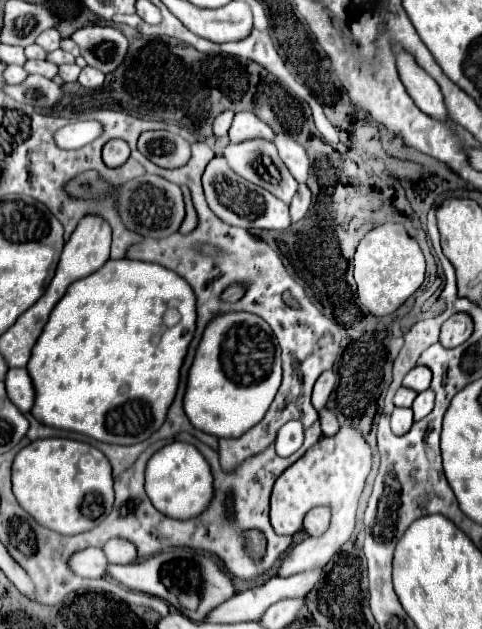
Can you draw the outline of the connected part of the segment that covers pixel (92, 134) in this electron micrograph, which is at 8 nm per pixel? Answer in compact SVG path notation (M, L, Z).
M85 120L85 122L73 122L55 132L55 144L65 150L81 148L83 144L93 142L101 134L101 126L95 120Z

